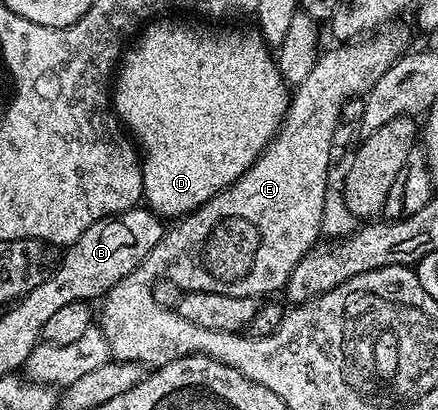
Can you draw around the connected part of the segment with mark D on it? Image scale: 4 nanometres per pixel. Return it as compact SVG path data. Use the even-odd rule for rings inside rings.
M153 20L143 30L143 33L145 32L144 38L136 46L133 44L123 54L118 65L118 72L114 77L114 88L111 90L112 108L115 109L117 117L126 126L127 132L134 138L135 144L142 150L143 200L146 202L147 208L151 209L153 213L157 213L162 219L169 219L168 217L179 219L187 217L195 209L201 209L211 197L230 188L260 158L260 154L267 149L272 138L276 136L276 132L280 130L284 116L288 113L290 89L285 85L284 76L280 74L280 68L276 65L273 50L264 42L264 36L255 28L207 29L204 25L187 25L184 21L160 20Z

